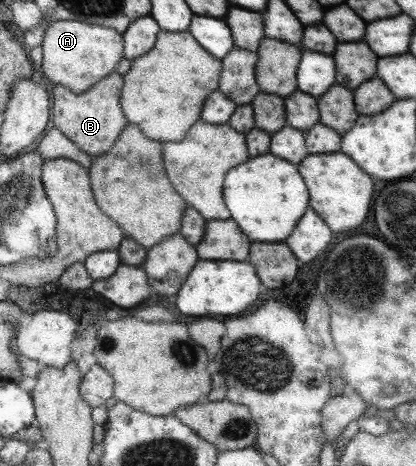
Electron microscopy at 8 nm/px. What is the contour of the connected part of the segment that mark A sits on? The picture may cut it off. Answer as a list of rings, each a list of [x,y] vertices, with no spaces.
[[[51,21],[43,41],[41,69],[50,81],[82,94],[106,78],[125,57],[123,35],[116,29],[82,21]]]

